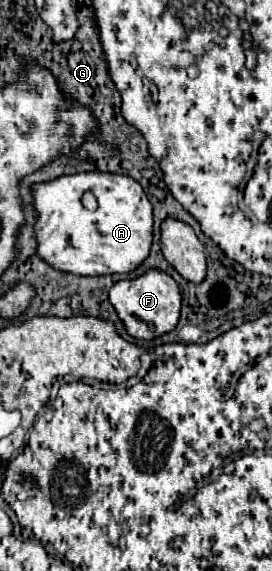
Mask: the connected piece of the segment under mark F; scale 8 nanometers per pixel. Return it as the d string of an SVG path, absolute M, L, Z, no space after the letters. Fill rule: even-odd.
M151 269L143 273L137 279L131 281L117 281L111 291L109 291L109 301L115 307L119 319L123 321L127 333L135 339L147 339L151 341L153 337L161 337L169 331L173 331L179 323L179 309L181 309L181 293L173 277L159 269ZM147 325L155 325L155 333L149 333Z

